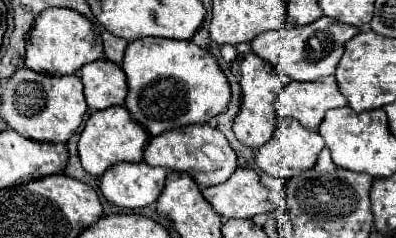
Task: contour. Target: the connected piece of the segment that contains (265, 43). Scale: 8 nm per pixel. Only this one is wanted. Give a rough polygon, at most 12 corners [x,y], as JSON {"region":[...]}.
{"region":[[321,17],[265,31],[255,55],[293,81],[333,75],[361,29]]}

